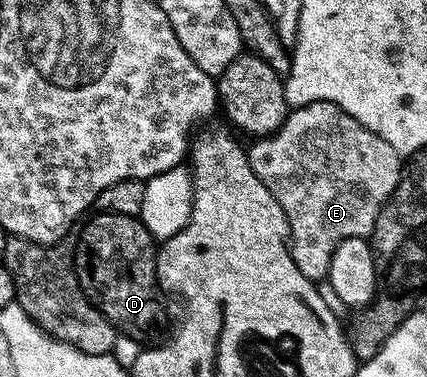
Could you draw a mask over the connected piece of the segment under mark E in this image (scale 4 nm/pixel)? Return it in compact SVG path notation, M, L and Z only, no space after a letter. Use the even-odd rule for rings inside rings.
M316 101L303 107L293 108L287 114L278 131L255 138L251 143L254 144L249 144L248 154L250 156L250 164L252 165L252 173L256 173L256 177L260 177L260 181L264 181L264 185L268 185L272 197L276 197L276 201L280 201L280 209L284 209L286 220L290 226L290 252L300 269L300 273L304 273L304 277L315 281L325 280L330 274L330 262L332 261L334 247L340 245L340 241L345 239L361 239L373 232L378 215L382 211L382 206L390 200L396 185L402 180L403 156L398 155L396 149L392 149L392 145L388 145L388 141L384 141L384 137L372 133L372 129L360 125L360 121L356 121L356 117L344 113L344 109L340 109L340 105L332 105L328 101Z

